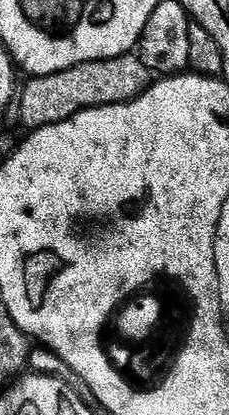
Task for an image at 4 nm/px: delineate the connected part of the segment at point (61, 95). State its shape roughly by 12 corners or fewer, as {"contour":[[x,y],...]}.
{"contour":[[138,53],[31,76],[28,131],[82,110],[132,102],[153,71]]}

